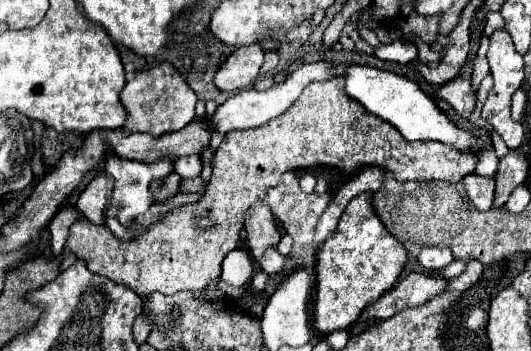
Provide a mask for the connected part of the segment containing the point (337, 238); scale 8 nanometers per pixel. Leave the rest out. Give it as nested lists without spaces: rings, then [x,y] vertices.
[[[371,195],[355,197],[345,207],[335,235],[331,235],[317,253],[317,297],[313,307],[315,331],[329,335],[355,325],[365,307],[395,285],[405,261],[407,251],[383,229],[383,223],[373,213]]]

